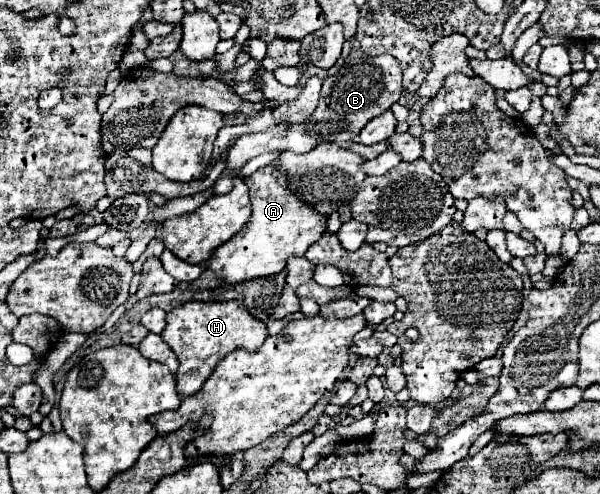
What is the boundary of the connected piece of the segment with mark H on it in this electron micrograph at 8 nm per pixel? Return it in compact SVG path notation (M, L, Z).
M188 301L166 315L166 327L162 331L162 339L176 353L180 367L174 375L176 391L184 397L190 397L200 391L202 383L210 377L218 361L222 361L234 349L258 349L268 337L266 325L246 313L242 303L224 301L224 303L202 303Z

